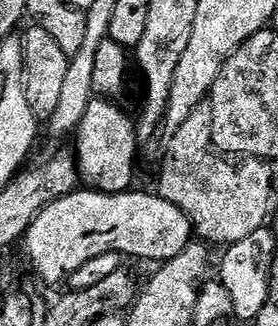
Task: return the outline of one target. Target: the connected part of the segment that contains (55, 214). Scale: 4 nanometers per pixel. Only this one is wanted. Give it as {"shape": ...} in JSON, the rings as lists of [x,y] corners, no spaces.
{"shape":[[[77,188],[72,194],[53,199],[39,213],[21,246],[27,249],[27,258],[40,279],[66,283],[81,264],[96,256],[105,256],[105,252],[122,254],[127,260],[144,258],[147,262],[162,264],[185,252],[192,240],[189,216],[158,192],[146,194],[132,188],[126,194],[102,194],[100,190]]]}

